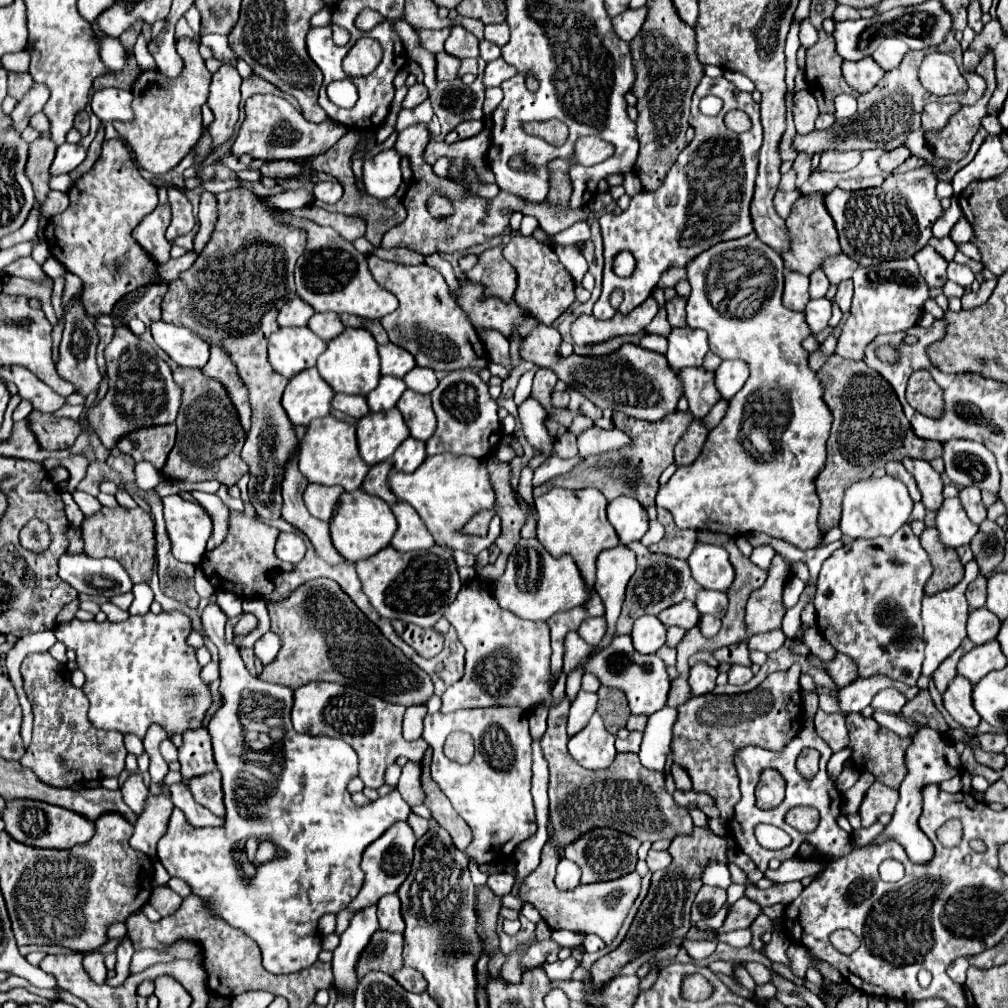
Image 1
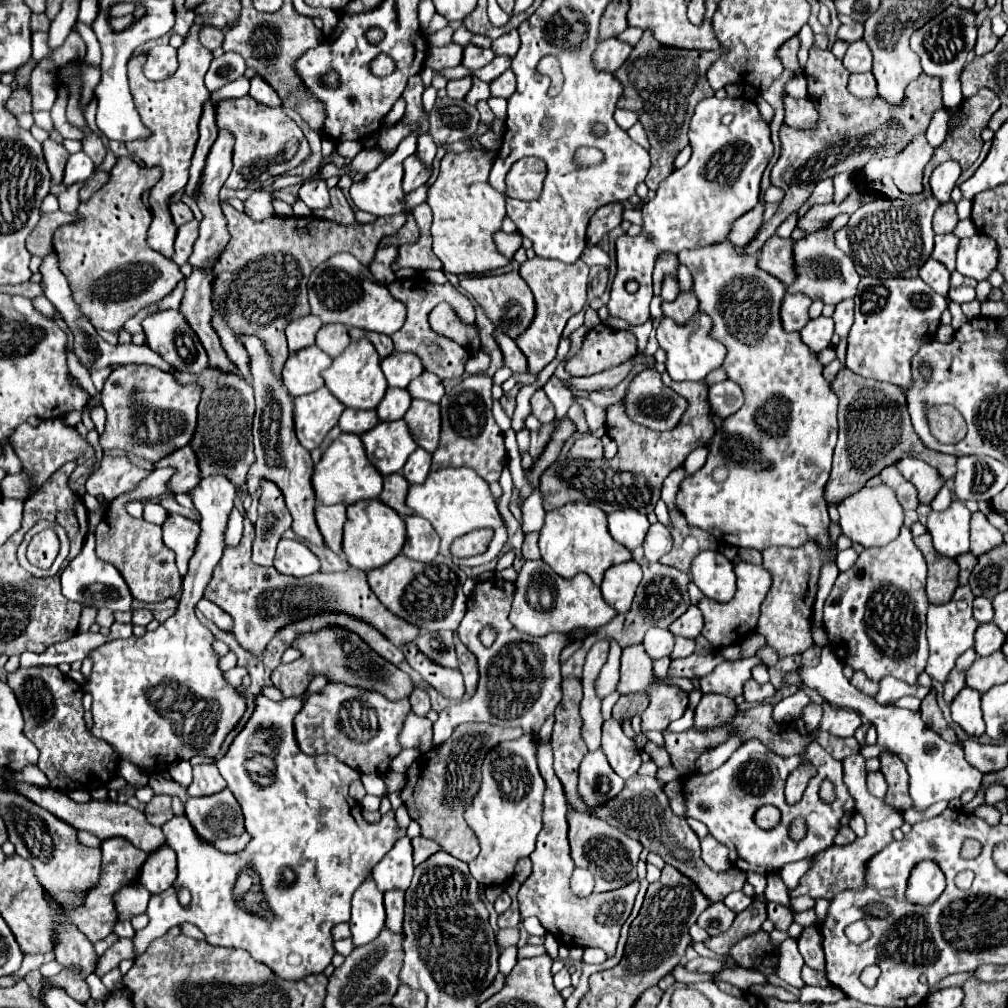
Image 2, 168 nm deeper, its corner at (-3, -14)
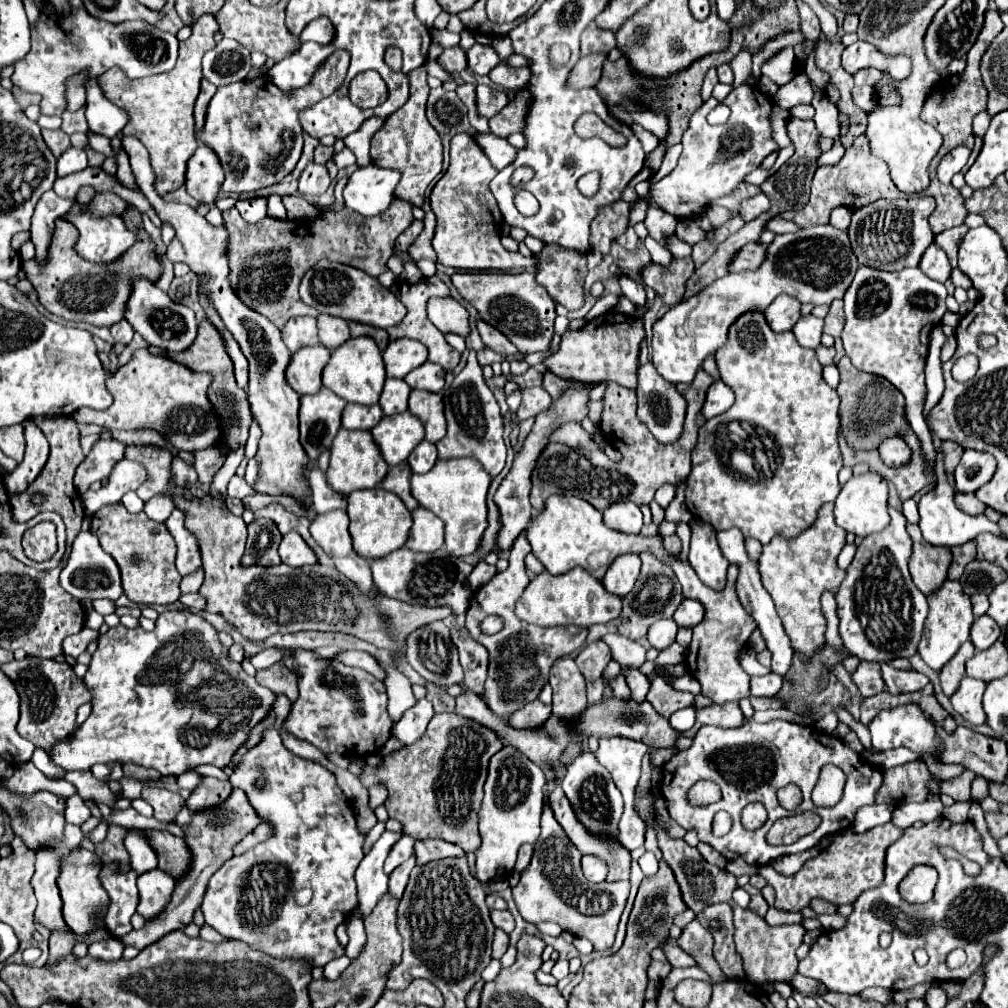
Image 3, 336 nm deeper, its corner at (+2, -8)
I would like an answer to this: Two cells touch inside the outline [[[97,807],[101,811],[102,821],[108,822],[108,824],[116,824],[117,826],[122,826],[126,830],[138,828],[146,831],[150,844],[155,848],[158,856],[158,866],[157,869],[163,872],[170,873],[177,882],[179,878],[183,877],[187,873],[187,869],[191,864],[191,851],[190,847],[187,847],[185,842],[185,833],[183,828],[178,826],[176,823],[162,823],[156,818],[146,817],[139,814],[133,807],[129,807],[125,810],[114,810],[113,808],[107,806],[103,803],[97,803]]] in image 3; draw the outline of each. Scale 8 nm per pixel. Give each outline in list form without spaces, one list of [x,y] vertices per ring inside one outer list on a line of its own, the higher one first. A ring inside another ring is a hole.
[[[97,803],[97,807],[101,811],[102,821],[108,822],[108,824],[116,824],[117,826],[122,826],[126,830],[138,828],[144,831],[147,830],[163,830],[171,833],[173,836],[177,836],[185,839],[185,833],[183,828],[178,826],[176,823],[162,823],[156,818],[146,817],[139,814],[133,807],[129,807],[125,810],[114,810],[113,808],[107,806],[103,803]]]
[[[157,829],[147,830],[146,833],[150,844],[157,852],[157,869],[170,873],[177,882],[187,873],[191,864],[191,851],[190,847],[187,847],[185,839]]]

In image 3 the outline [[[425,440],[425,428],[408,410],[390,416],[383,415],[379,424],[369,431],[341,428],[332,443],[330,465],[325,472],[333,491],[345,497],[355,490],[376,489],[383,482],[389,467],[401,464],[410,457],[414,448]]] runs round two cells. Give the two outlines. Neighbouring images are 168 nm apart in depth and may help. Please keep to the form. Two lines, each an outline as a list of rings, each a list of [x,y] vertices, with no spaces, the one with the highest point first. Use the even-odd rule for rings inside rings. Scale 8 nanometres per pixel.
[[[408,410],[390,416],[383,415],[379,424],[369,431],[389,467],[407,461],[414,448],[425,440],[422,422]]]
[[[341,428],[332,443],[329,467],[325,472],[327,483],[333,491],[340,492],[345,497],[355,490],[376,489],[388,474],[389,464],[384,461],[378,444],[370,431],[348,430]]]

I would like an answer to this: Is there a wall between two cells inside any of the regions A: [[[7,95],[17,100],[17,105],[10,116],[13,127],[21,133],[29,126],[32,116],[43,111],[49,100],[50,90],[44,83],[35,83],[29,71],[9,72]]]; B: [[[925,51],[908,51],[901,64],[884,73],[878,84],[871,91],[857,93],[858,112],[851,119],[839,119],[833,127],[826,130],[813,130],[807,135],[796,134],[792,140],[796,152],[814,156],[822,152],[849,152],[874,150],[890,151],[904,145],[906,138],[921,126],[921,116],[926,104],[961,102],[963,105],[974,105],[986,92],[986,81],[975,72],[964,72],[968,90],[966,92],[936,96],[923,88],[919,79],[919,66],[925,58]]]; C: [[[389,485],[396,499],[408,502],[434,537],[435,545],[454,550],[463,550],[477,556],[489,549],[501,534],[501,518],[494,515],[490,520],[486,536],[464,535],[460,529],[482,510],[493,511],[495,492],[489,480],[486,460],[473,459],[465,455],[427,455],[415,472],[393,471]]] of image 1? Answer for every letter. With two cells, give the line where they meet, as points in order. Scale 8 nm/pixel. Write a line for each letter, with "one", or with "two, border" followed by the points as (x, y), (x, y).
A: two, border (34, 83), (25, 92), (17, 101)
B: one
C: one

